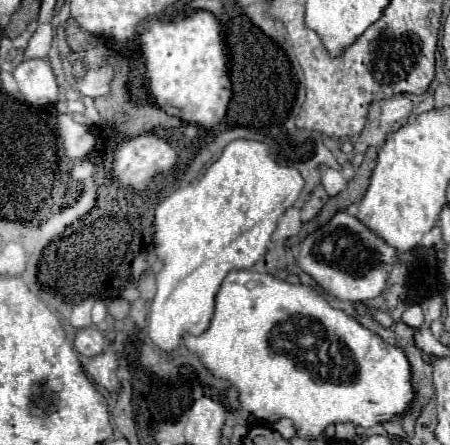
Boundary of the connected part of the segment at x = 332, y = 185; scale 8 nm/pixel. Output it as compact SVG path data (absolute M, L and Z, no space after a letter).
M327 170L321 176L321 184L323 184L323 188L325 188L325 192L329 196L335 196L335 194L339 194L347 186L347 180L341 176L339 170Z

